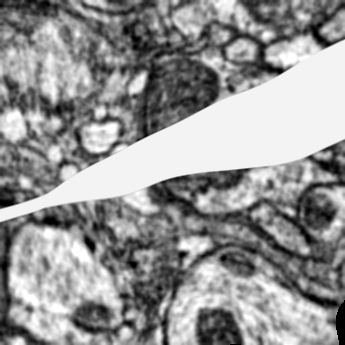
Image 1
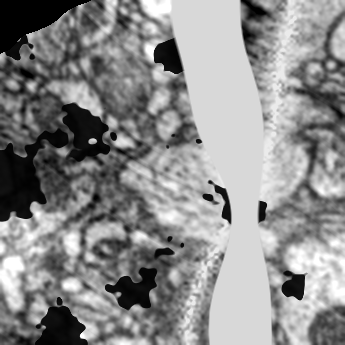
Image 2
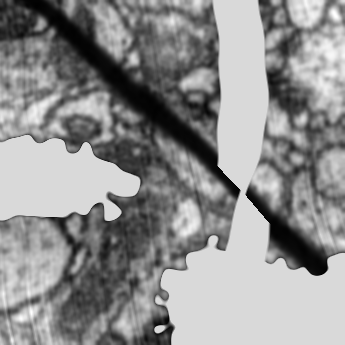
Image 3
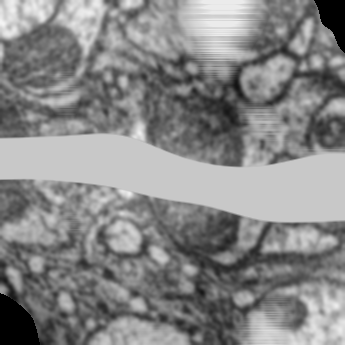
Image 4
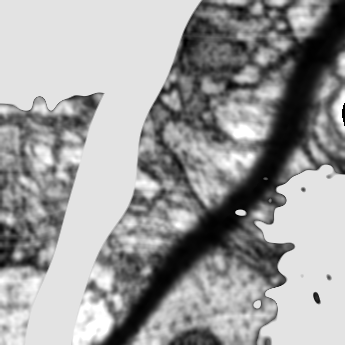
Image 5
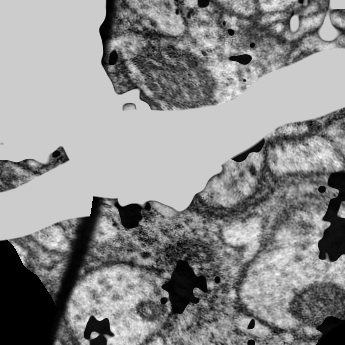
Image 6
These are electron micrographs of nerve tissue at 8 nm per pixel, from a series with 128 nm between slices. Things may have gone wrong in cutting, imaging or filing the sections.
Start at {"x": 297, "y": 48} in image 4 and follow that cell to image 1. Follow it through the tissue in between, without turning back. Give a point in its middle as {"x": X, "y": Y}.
{"x": 338, "y": 29}

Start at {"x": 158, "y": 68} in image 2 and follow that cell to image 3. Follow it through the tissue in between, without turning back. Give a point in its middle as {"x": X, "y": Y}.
{"x": 272, "y": 63}

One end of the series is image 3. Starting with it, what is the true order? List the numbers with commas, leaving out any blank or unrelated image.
3, 2, 5, 6, 1, 4

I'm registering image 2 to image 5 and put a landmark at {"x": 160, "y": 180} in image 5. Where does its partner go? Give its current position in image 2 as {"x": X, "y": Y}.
{"x": 133, "y": 214}

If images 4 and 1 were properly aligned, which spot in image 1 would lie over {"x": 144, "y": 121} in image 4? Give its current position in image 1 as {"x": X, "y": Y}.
{"x": 155, "y": 64}

